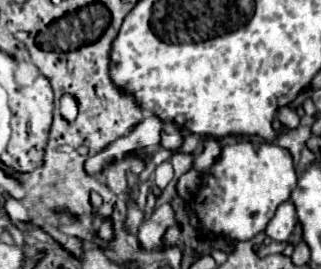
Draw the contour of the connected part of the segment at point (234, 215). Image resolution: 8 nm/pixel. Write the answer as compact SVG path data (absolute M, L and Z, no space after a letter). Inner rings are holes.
M242 141L222 145L220 157L202 173L200 185L188 201L188 209L198 217L204 237L226 235L234 241L248 241L266 229L280 203L288 201L298 175L288 149L268 141Z

